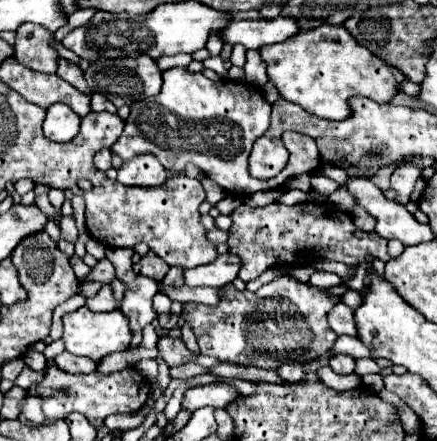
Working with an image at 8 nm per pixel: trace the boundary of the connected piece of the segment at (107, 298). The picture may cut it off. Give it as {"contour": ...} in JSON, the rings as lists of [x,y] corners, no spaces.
{"contour":[[[105,284],[105,286],[97,292],[97,296],[89,298],[89,300],[87,300],[87,308],[91,308],[93,312],[109,312],[109,310],[115,310],[115,308],[117,308],[117,298],[115,298],[111,286]]]}

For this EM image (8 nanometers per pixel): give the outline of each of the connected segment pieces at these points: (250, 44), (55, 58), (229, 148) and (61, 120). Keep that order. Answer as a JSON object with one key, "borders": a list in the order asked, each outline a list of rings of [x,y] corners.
{"borders":[[[[257,10],[237,12],[235,18],[221,32],[221,40],[225,44],[241,44],[245,48],[259,50],[261,46],[277,44],[297,34],[299,28],[295,20],[289,16],[277,16],[273,20],[265,20]]],[[[23,24],[17,30],[15,56],[31,70],[53,74],[59,62],[59,54],[51,44],[53,40],[55,34],[47,32],[47,28],[39,28],[39,24]]],[[[171,68],[163,72],[163,88],[159,96],[131,104],[131,114],[125,120],[125,130],[111,146],[123,162],[133,160],[139,154],[155,156],[171,176],[181,176],[187,162],[193,162],[207,178],[217,182],[225,192],[233,196],[249,196],[241,192],[277,190],[289,178],[319,168],[319,150],[315,140],[299,134],[285,132],[283,144],[289,150],[289,162],[285,172],[267,182],[257,182],[247,174],[247,156],[251,144],[269,130],[271,104],[263,94],[247,82],[233,80],[209,80],[203,74],[191,74],[185,68]]],[[[55,104],[47,108],[47,116],[43,122],[43,132],[53,142],[67,142],[75,138],[79,132],[81,118],[65,104]]]]}

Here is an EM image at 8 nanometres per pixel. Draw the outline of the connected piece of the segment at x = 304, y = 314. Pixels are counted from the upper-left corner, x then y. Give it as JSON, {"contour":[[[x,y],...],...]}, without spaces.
{"contour":[[[281,276],[257,292],[223,286],[219,306],[187,304],[187,322],[197,336],[201,354],[277,370],[285,362],[311,362],[333,348],[337,334],[327,324],[327,312],[335,302],[339,302],[337,296],[309,288],[293,276]]]}

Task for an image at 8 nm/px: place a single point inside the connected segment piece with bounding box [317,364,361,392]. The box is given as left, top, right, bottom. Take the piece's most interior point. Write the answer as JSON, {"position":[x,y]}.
{"position":[328,378]}

